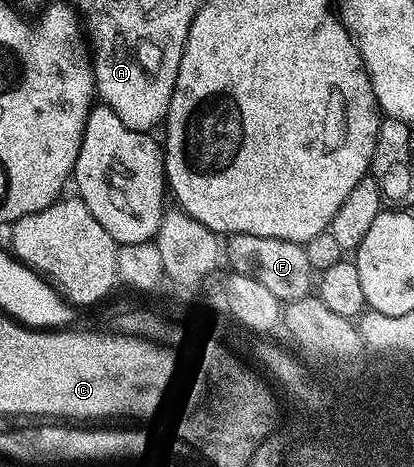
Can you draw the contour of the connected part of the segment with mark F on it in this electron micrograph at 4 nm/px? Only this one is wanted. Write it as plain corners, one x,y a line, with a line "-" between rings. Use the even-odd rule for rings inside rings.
235,233
227,241
227,265
237,276
255,279
255,283
267,287
267,291
271,291
271,295
275,295
282,303
303,299
310,296
315,289
315,270
311,267
307,251
300,241

